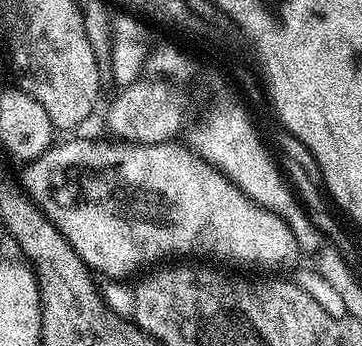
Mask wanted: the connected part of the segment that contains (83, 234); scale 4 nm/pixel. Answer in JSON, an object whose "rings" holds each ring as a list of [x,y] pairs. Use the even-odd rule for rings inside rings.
{"rings":[[[69,136],[66,138],[69,138],[66,140],[65,143],[60,145],[54,144],[54,146],[49,149],[47,152],[43,152],[43,156],[39,156],[37,159],[35,159],[33,162],[28,163],[24,167],[25,170],[21,174],[21,182],[19,182],[20,189],[24,190],[26,194],[29,195],[29,199],[36,204],[37,209],[41,210],[44,214],[46,214],[49,219],[51,220],[51,224],[55,224],[55,228],[59,228],[59,232],[61,235],[68,240],[68,242],[71,244],[71,248],[75,248],[75,252],[77,253],[80,258],[85,261],[85,265],[89,267],[90,270],[93,271],[94,275],[101,276],[101,274],[106,274],[104,277],[109,280],[125,280],[128,279],[128,274],[133,274],[136,272],[136,270],[144,271],[146,268],[152,267],[154,264],[161,264],[164,263],[166,260],[209,260],[205,258],[214,258],[217,262],[230,262],[233,266],[258,266],[261,270],[273,270],[276,268],[276,266],[281,266],[284,264],[284,262],[289,262],[293,258],[293,253],[298,253],[299,247],[297,245],[297,241],[295,240],[295,236],[291,232],[291,228],[286,224],[280,216],[278,216],[275,212],[271,212],[267,208],[263,208],[262,206],[255,206],[251,199],[248,198],[248,196],[237,187],[233,181],[226,175],[222,174],[220,170],[217,169],[216,166],[211,166],[206,164],[205,161],[202,160],[198,156],[198,154],[195,153],[195,151],[183,148],[181,150],[180,141],[177,140],[170,140],[168,142],[160,142],[159,144],[139,144],[138,146],[134,146],[132,142],[123,142],[120,140],[108,140],[109,142],[92,142],[89,138],[73,138],[77,136]]]}

